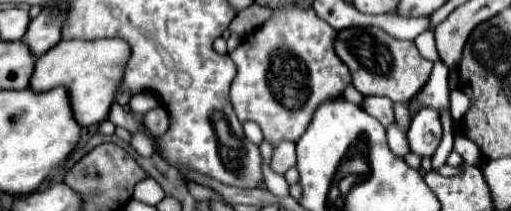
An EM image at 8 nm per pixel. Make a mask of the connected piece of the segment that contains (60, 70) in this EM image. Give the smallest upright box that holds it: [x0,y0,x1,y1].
[29,38,129,126]

